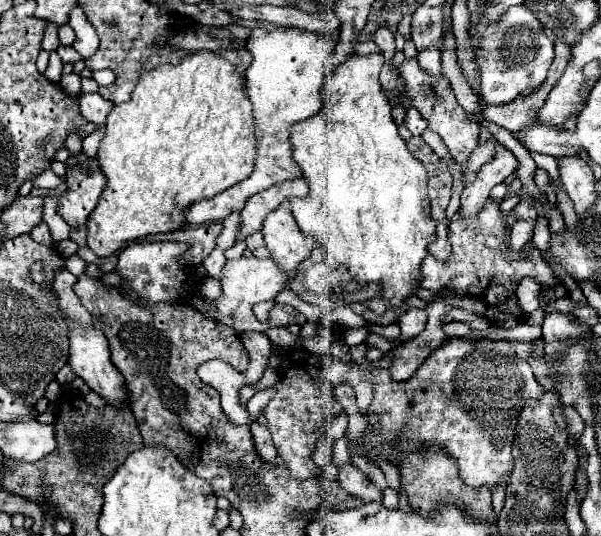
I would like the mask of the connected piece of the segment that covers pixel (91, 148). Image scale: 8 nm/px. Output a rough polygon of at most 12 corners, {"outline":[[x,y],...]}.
{"outline":[[105,125],[82,141],[82,151],[93,158],[105,135]]}

